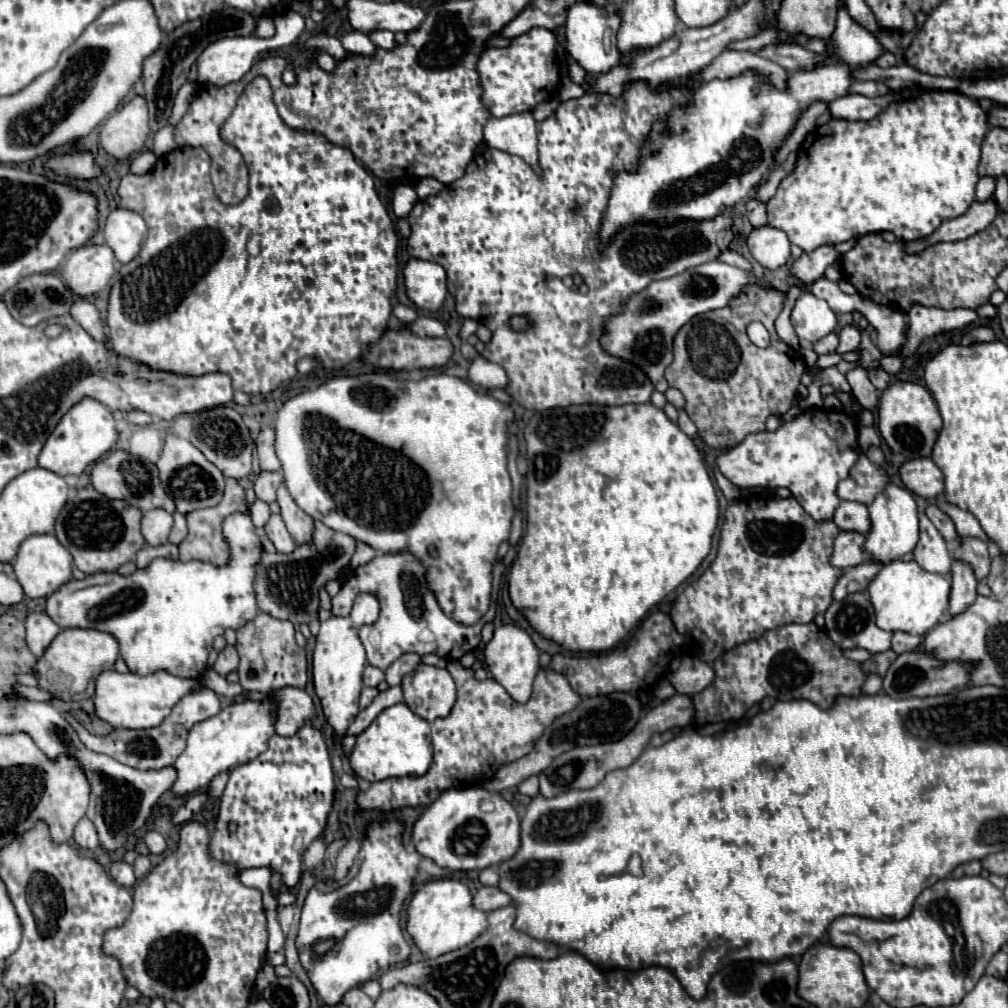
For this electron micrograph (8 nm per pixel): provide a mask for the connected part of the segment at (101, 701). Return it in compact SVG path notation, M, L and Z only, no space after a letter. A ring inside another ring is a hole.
M115 670L101 672L97 678L97 692L95 692L95 714L109 722L113 728L155 728L159 726L169 714L171 708L187 694L199 688L199 680L187 680L181 676L171 676L169 672L153 672L151 676L139 676L133 672L121 674Z

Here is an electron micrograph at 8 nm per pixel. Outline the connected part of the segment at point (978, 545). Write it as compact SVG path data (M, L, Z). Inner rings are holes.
M963 538L961 558L973 566L977 580L985 580L987 578L991 564L989 564L987 544L983 540L979 540L979 538Z

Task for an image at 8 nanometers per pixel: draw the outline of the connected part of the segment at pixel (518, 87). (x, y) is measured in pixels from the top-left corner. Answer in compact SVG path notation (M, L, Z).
M533 28L523 36L513 38L507 48L487 48L479 58L477 70L483 86L483 104L493 116L503 118L509 114L531 112L539 102L553 98L561 76L557 66L555 34L547 28Z

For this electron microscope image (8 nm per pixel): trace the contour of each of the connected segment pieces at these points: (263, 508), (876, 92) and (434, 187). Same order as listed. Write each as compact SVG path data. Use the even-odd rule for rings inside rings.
M255 500L255 504L253 504L253 508L251 508L251 518L253 518L253 522L255 522L255 526L265 526L267 524L267 520L269 520L269 516L271 516L271 510L269 510L269 506L265 504L265 502L261 502L261 500Z
M855 82L851 86L851 92L863 94L863 96L885 96L889 92L889 88L881 82Z
M421 178L421 180L417 182L417 194L419 194L419 198L433 196L433 194L437 194L441 188L443 188L443 184L437 182L435 178Z

